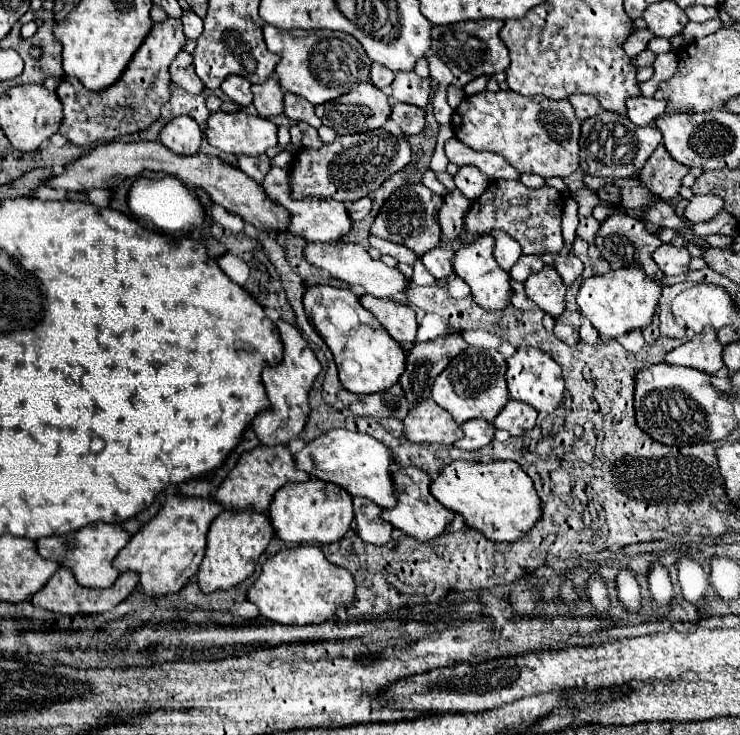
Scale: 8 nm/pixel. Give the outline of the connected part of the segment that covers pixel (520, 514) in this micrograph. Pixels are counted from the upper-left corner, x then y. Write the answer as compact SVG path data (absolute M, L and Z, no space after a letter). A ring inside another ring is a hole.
M451 461L431 481L429 491L441 505L459 513L469 529L483 533L491 541L517 541L541 517L541 501L531 477L515 461Z

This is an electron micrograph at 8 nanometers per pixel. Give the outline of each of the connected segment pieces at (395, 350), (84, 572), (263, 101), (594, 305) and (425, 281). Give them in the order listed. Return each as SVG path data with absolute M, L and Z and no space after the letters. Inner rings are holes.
M315 285L305 291L303 305L307 317L335 357L343 389L357 395L377 393L399 381L407 365L405 351L399 343L395 343L395 339L391 339L391 335L387 335L385 327L375 319L375 315L371 315L371 311L359 303L359 297L351 289Z
M95 523L95 525L83 527L75 533L67 533L63 537L43 537L43 539L35 541L35 545L43 559L51 559L51 561L59 563L61 567L69 567L79 585L89 587L89 589L105 589L105 587L111 587L115 583L115 579L119 577L119 573L111 561L127 545L129 537L131 535L121 525Z
M269 77L265 83L253 85L253 105L261 117L273 117L283 113L283 95L279 81L275 77Z
M627 267L585 279L577 293L577 305L581 315L591 321L599 335L617 339L623 333L647 327L651 323L659 297L661 297L659 283L649 279L641 267Z
M417 259L415 261L415 265L413 265L413 277L411 277L411 281L415 283L415 285L433 285L435 283L435 277L423 267L423 263Z

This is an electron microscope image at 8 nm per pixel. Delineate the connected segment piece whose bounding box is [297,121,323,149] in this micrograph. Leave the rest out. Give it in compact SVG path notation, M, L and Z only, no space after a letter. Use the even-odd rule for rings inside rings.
M299 121L297 125L299 125L301 133L303 133L303 141L301 141L303 147L311 147L311 149L319 149L319 147L323 147L323 141L321 141L317 129L313 129L309 123L303 123L303 121Z

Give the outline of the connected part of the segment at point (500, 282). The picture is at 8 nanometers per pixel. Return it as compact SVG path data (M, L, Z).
M489 235L485 239L483 237L477 239L469 247L461 247L455 253L453 267L455 267L455 273L471 287L471 295L475 303L485 311L503 311L507 309L507 305L511 305L511 277L507 271L503 271L497 265L493 257L493 239Z

